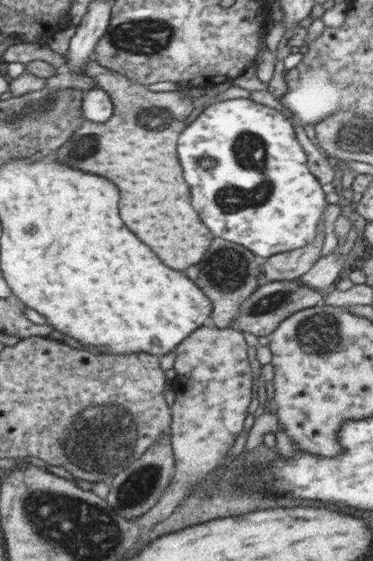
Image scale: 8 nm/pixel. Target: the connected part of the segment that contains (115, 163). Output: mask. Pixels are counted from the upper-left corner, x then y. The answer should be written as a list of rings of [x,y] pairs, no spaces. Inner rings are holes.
[[[95,57],[85,64],[85,75],[93,77],[98,87],[107,92],[113,102],[113,114],[105,123],[89,120],[79,123],[70,141],[52,153],[53,159],[64,165],[79,167],[83,171],[95,171],[97,175],[107,175],[107,179],[111,179],[121,191],[119,213],[125,225],[143,243],[147,243],[171,270],[184,272],[192,265],[198,265],[215,236],[201,225],[197,211],[191,207],[189,187],[183,179],[183,171],[177,159],[177,137],[187,127],[187,123],[191,123],[191,111],[194,108],[192,98],[179,90],[150,91],[145,85],[101,66],[96,62]],[[159,207],[175,207],[171,209],[171,219],[169,215],[159,215]]]

